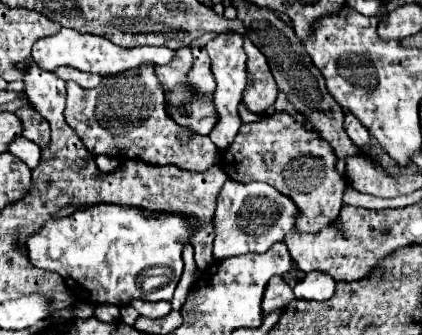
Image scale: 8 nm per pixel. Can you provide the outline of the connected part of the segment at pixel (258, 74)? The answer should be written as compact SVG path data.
M246 42L244 48L248 54L248 86L242 100L252 112L264 112L274 104L278 88L264 54L252 42Z

